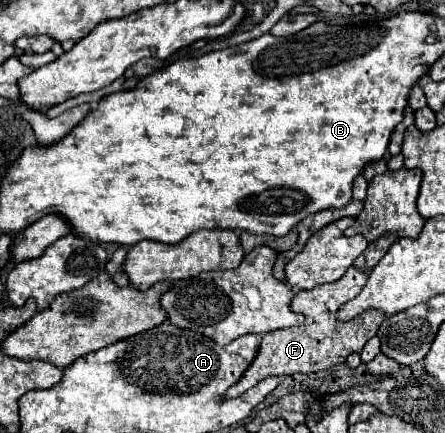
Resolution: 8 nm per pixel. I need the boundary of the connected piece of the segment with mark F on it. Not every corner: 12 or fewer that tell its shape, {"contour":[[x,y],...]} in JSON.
{"contour":[[368,273],[298,291],[308,325],[266,333],[226,399],[270,375],[326,371],[360,353],[388,315],[340,323]]}

